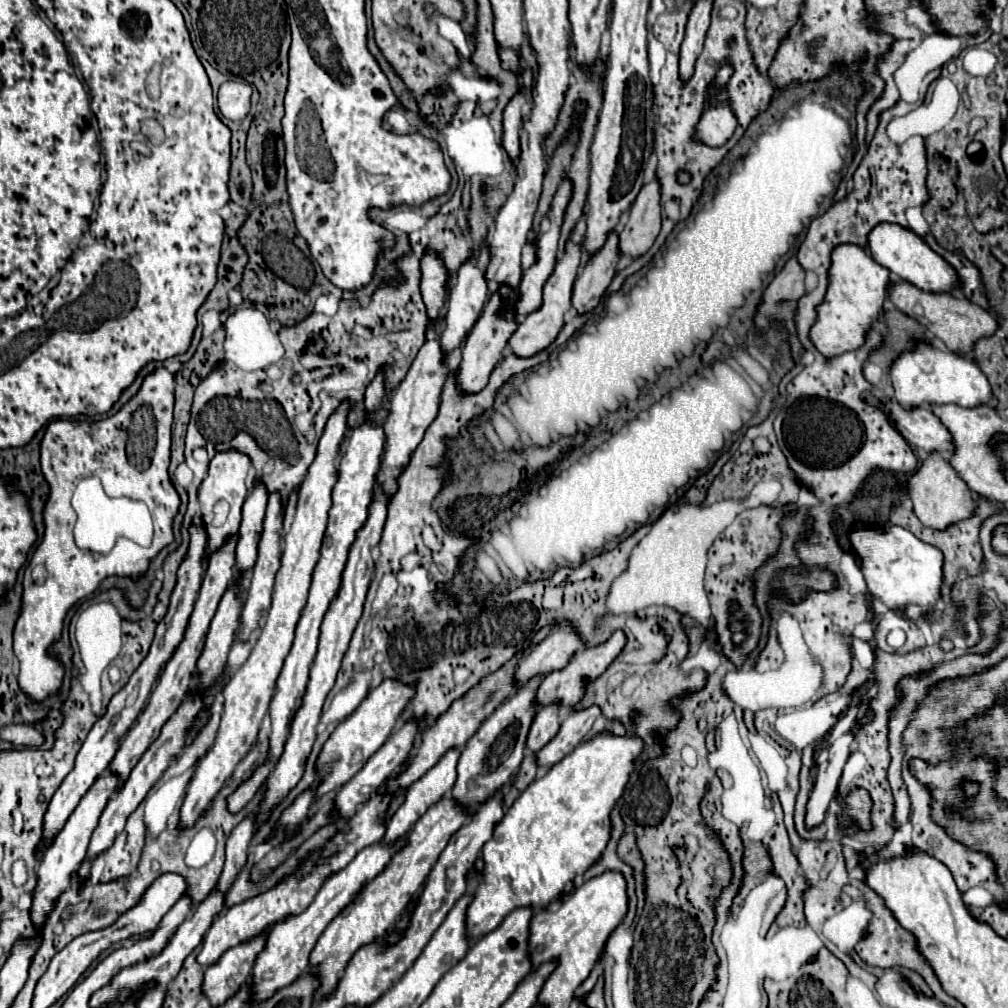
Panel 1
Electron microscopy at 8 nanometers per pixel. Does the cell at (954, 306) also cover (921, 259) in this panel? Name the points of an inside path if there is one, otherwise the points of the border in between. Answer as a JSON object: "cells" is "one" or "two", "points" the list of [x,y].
{"cells":"two","points":[[892,279],[908,281],[908,283],[912,283],[912,285],[924,291],[936,293],[956,292]]}

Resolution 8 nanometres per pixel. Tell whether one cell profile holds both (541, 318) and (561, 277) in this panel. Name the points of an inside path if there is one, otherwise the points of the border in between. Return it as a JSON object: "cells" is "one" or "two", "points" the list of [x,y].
{"cells":"one","points":[[551,298]]}

